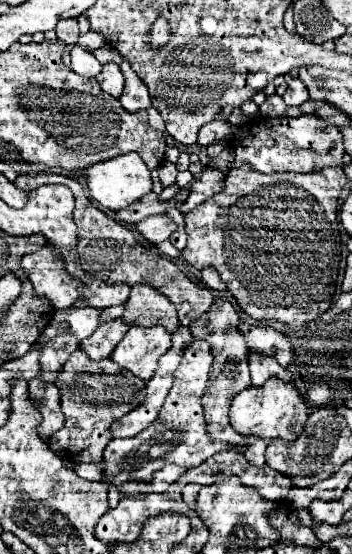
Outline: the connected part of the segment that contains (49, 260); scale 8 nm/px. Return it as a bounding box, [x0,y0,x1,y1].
[22,247,86,309]

